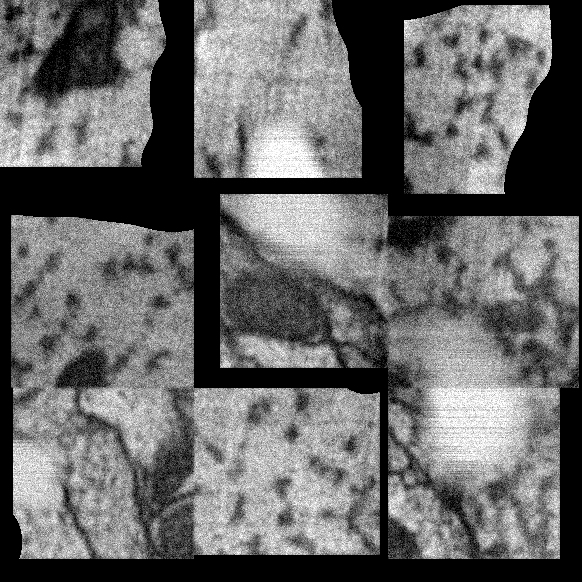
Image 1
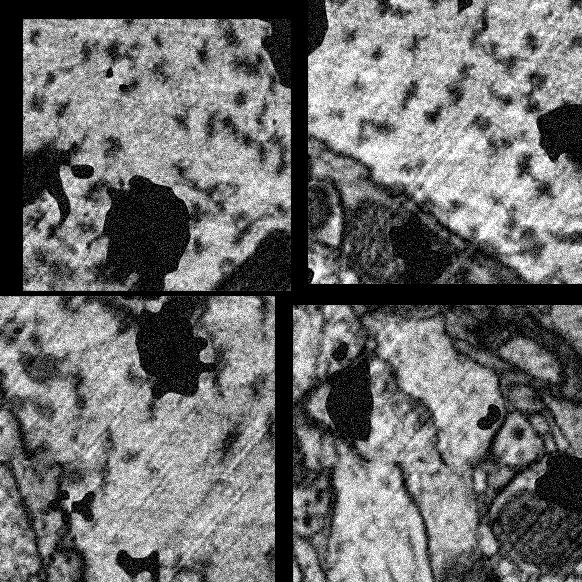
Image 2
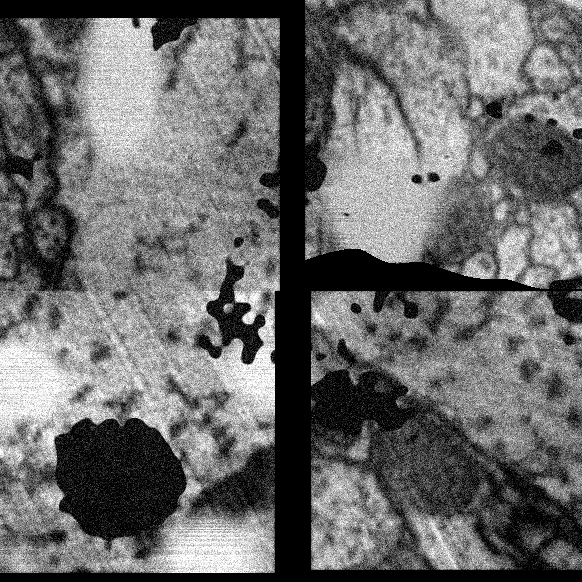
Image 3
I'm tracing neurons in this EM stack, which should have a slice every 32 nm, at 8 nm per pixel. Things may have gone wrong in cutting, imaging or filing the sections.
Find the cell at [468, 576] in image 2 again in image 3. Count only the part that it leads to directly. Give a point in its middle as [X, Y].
[424, 59]

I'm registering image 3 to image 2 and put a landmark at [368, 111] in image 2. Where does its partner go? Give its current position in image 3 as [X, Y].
[400, 325]

